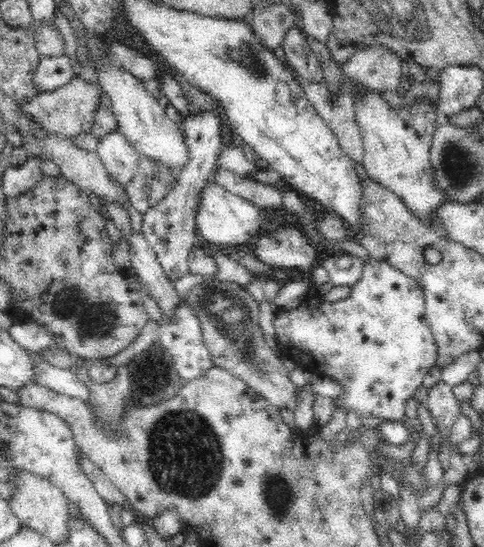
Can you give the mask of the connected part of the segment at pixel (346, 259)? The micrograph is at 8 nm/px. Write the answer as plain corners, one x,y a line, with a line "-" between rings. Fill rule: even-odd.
328,253
322,266
327,270
329,280
334,286
354,286
360,276
364,261
348,253

